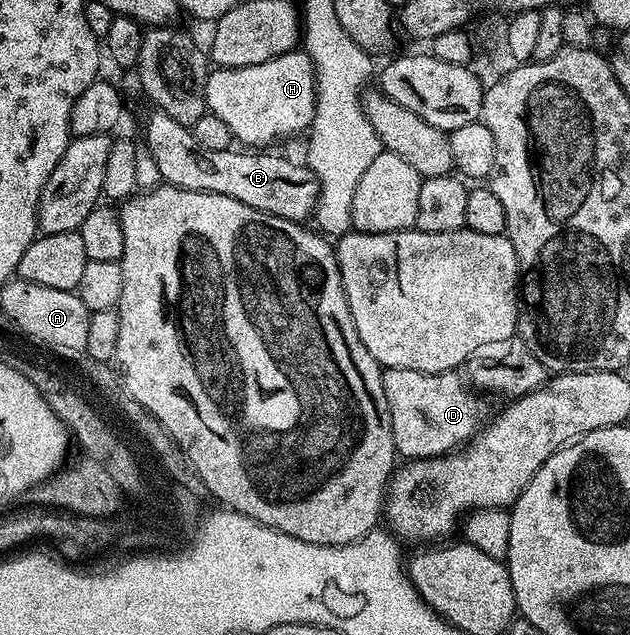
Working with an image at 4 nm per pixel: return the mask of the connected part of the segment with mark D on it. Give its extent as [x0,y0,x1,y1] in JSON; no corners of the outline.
[381,368,482,459]

